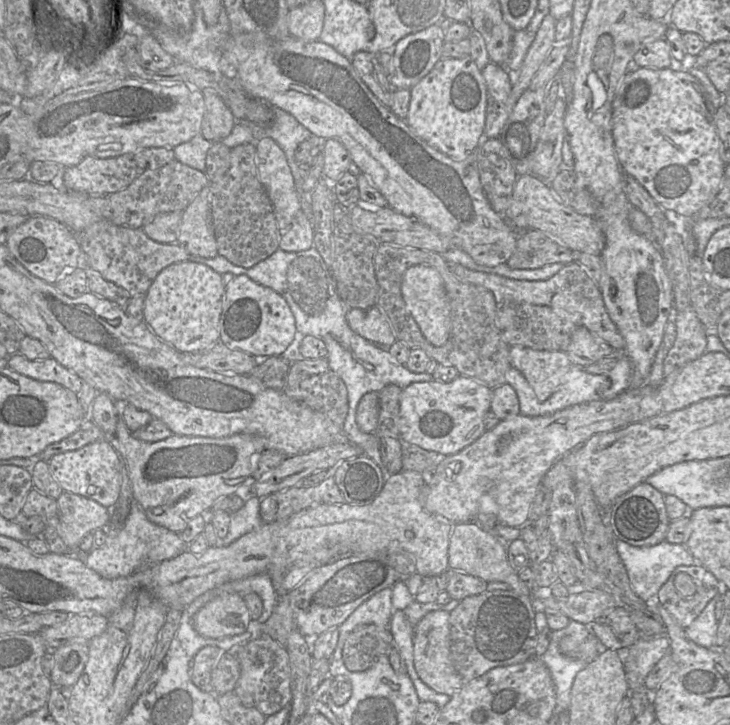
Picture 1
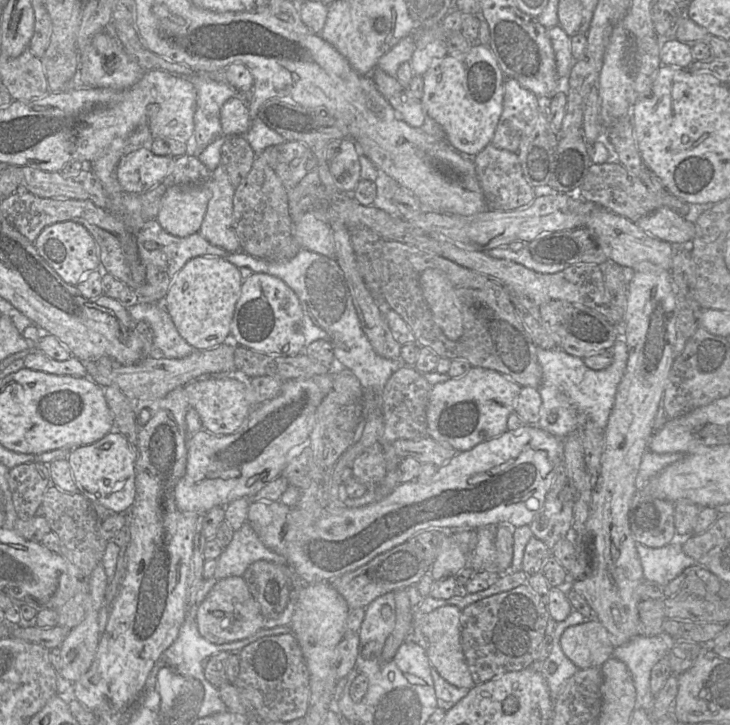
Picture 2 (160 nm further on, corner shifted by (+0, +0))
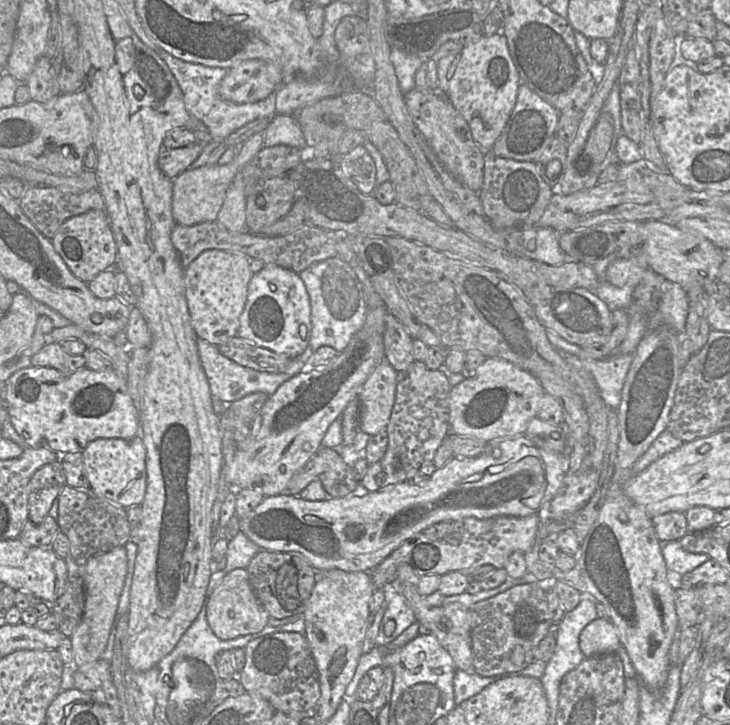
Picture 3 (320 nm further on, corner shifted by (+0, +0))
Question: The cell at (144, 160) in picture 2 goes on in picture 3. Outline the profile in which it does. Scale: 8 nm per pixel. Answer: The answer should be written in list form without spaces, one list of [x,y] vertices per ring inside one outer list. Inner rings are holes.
[[[193,143],[185,147],[163,148],[158,157],[158,166],[165,176],[174,179],[189,169],[202,153],[205,143]]]

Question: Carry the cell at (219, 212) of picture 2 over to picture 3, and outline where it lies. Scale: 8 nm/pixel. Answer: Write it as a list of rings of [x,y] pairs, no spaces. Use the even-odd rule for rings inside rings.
[[[241,170],[236,174],[229,186],[216,220],[230,232],[248,232],[246,224],[246,194]]]

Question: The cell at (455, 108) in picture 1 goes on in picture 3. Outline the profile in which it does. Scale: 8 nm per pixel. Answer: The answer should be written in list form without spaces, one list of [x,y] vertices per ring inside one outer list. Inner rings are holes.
[[[501,33],[483,36],[437,61],[438,89],[467,121],[475,143],[490,150],[502,134],[515,107],[521,85],[507,39]]]

